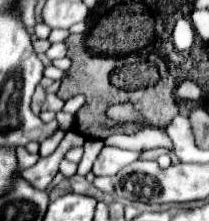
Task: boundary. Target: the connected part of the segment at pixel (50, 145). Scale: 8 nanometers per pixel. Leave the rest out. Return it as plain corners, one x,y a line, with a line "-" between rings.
59,128
51,138
47,138
45,142
41,142
41,150
39,150
39,154
41,154
41,156
49,156
49,154
57,148
59,140
63,138
63,134
65,134
65,130
63,130
63,128

